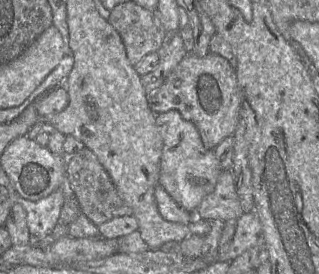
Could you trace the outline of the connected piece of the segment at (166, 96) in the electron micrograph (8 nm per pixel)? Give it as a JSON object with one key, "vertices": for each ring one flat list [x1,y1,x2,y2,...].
{"vertices":[[210,52,202,57,188,53,170,72,162,85,148,96,148,104,156,115,169,110,180,112,185,120,195,124,204,147,213,150,224,138,233,136,240,118,240,95,234,63]]}

